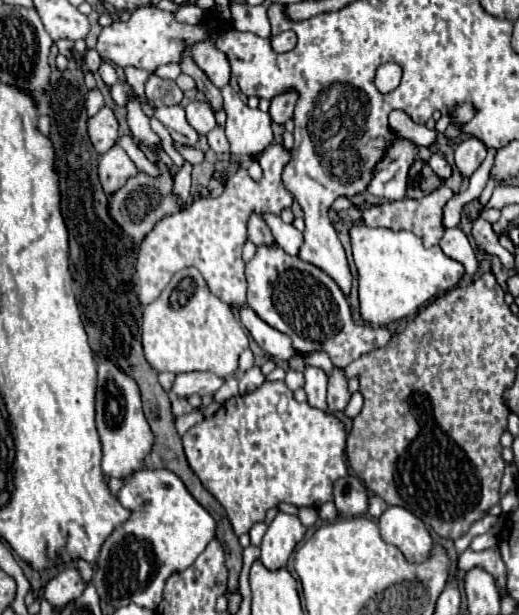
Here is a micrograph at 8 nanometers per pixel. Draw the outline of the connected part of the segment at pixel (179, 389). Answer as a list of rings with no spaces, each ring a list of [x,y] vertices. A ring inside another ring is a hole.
[[[186,372],[186,374],[176,374],[172,388],[170,388],[170,396],[192,396],[192,394],[200,394],[200,396],[210,396],[214,394],[220,386],[224,384],[224,378],[212,374],[212,372]]]

